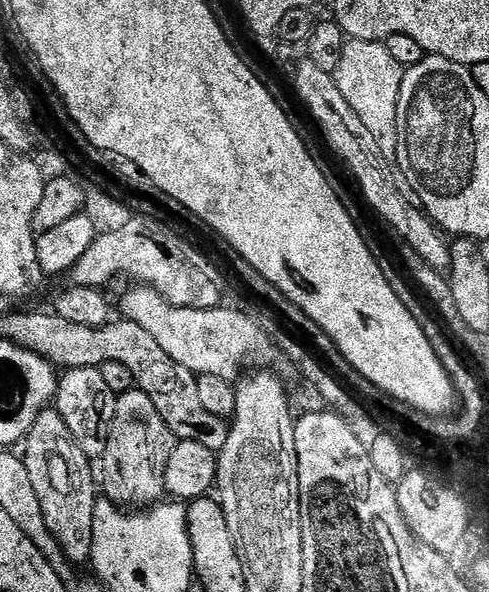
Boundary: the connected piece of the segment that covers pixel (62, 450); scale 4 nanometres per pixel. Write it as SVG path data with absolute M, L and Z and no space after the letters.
M53 406L44 407L37 414L22 448L21 457L41 504L45 527L72 565L86 565L93 550L93 510L97 499L97 480L91 477L92 461L77 446L69 426L65 426L65 418Z

